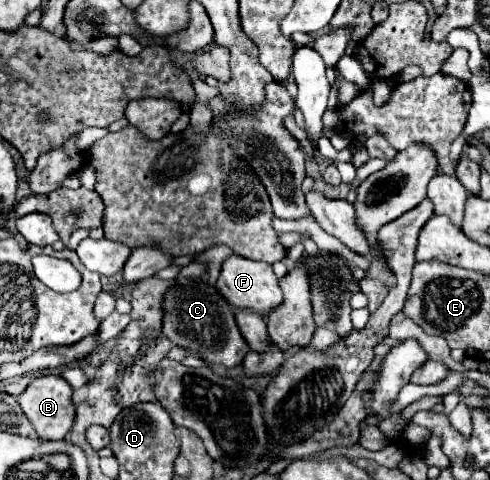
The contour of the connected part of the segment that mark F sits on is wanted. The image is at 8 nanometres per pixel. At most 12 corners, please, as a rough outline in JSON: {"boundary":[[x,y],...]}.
{"boundary":[[231,255],[217,289],[267,317],[283,303],[271,265]]}

